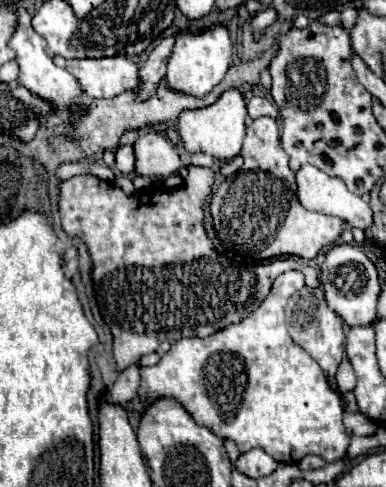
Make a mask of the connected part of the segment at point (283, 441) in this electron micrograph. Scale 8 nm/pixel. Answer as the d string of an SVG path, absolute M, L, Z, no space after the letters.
M286 271L278 275L270 295L240 323L224 327L206 339L180 339L172 343L170 351L154 367L140 367L138 395L144 397L144 407L150 407L158 399L176 399L202 427L212 429L222 439L232 439L240 453L254 447L264 449L278 463L300 463L306 455L320 455L328 463L344 457L350 433L342 423L344 399L340 391L330 387L322 367L288 335L284 307L286 301L304 287L304 275L300 271Z

